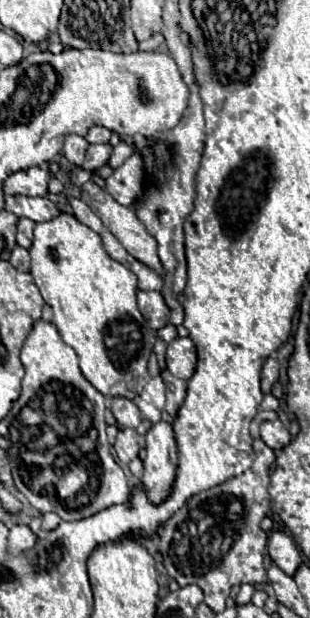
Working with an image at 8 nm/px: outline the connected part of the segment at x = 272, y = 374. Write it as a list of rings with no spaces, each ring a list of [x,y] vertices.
[[[268,358],[262,368],[262,392],[270,394],[272,384],[278,380],[278,362],[274,358]]]

